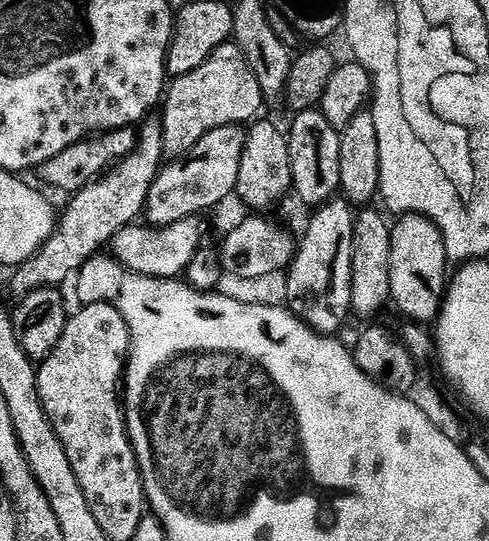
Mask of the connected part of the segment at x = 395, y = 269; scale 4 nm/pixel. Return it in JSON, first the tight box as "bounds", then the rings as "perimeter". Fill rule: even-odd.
{"bounds":[389,213,447,322],"perimeter":[[[406,213],[392,222],[389,230],[389,296],[392,304],[397,304],[398,311],[410,317],[410,322],[436,322],[447,288],[445,265],[445,240],[433,221],[417,213]]]}

